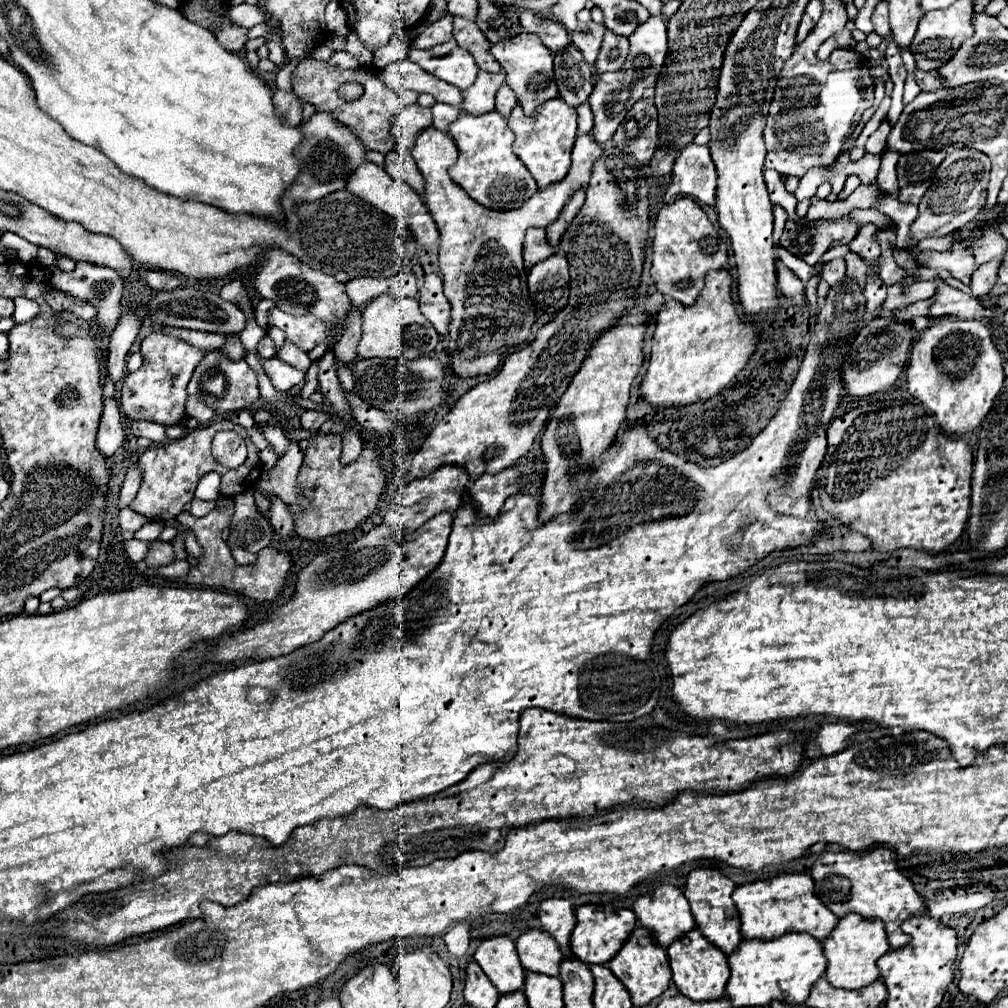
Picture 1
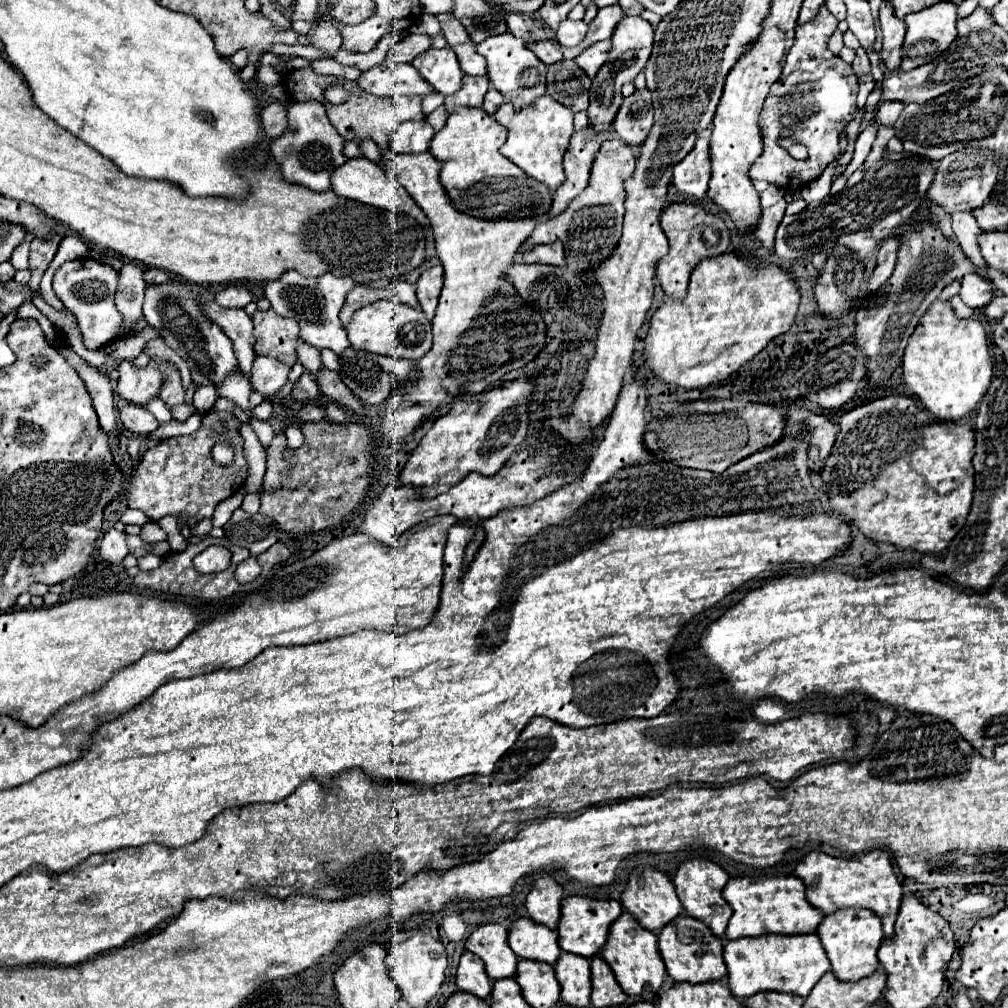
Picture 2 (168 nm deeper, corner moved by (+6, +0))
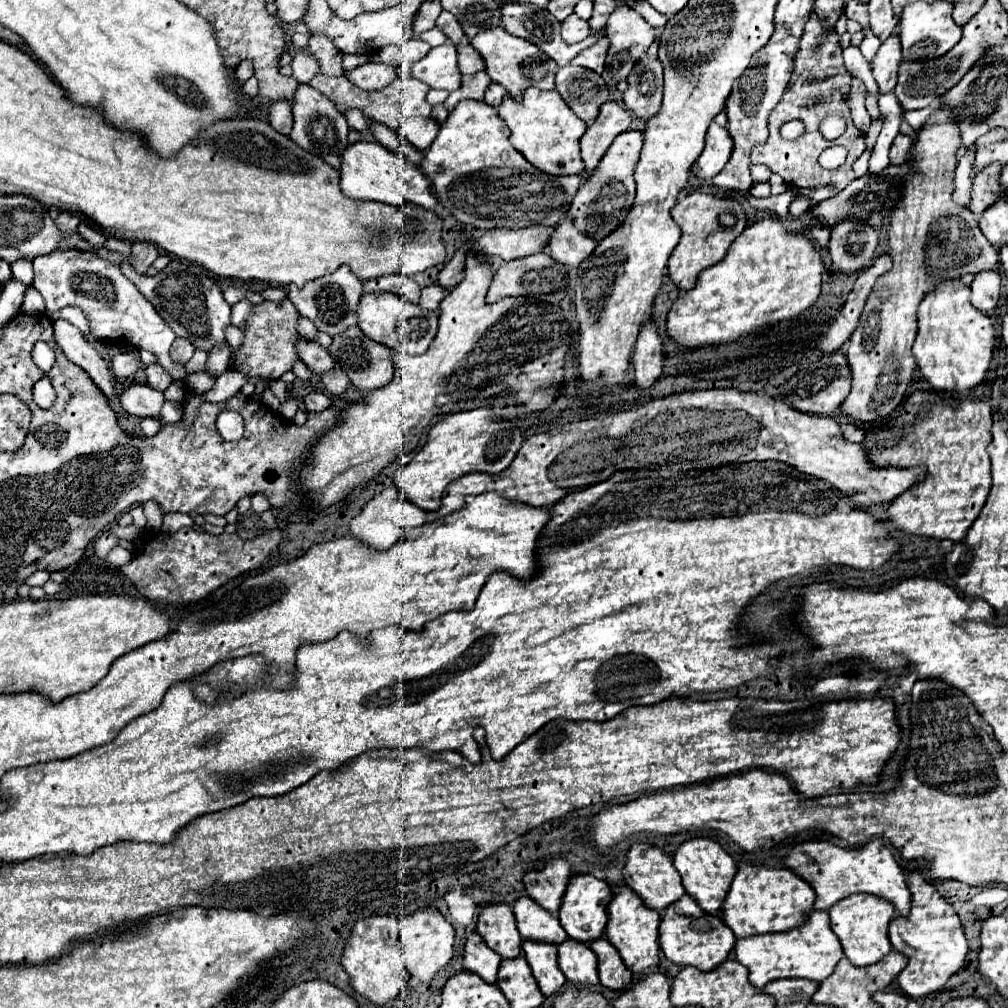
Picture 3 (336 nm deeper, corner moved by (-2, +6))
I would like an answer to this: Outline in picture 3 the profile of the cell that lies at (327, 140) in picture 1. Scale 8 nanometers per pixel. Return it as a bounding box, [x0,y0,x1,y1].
[291,84,349,168]

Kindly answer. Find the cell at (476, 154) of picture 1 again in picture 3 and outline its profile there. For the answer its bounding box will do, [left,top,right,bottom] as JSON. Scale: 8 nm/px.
[421,100,583,230]

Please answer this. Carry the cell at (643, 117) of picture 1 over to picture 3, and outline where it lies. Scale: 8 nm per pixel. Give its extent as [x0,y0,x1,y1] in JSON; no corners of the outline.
[623,54,663,120]

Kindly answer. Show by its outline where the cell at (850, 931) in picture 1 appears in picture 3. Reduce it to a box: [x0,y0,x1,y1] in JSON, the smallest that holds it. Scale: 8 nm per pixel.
[829,894,895,966]

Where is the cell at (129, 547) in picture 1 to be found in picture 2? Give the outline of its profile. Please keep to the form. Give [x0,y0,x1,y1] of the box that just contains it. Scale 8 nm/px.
[101,528,129,562]

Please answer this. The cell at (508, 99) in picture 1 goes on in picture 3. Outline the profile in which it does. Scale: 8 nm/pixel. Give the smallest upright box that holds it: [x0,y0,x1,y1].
[483,84,505,108]

